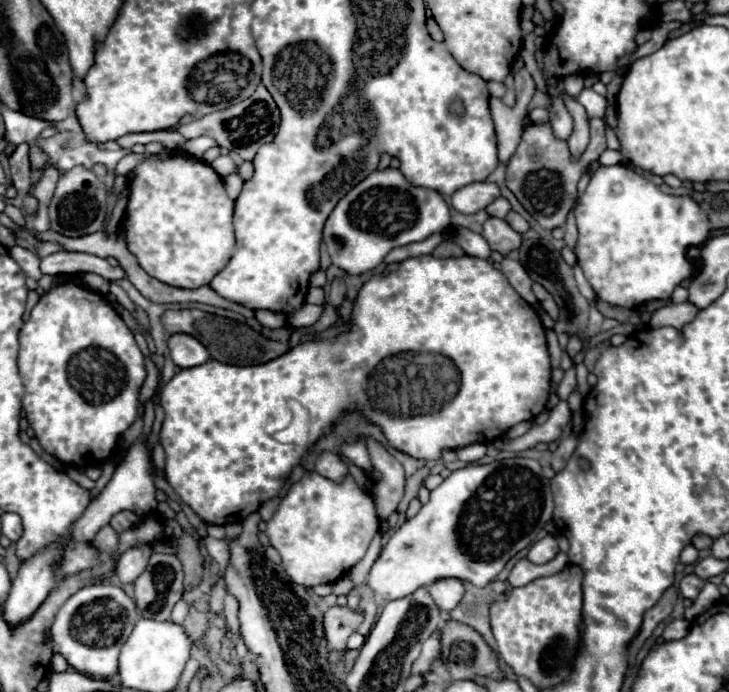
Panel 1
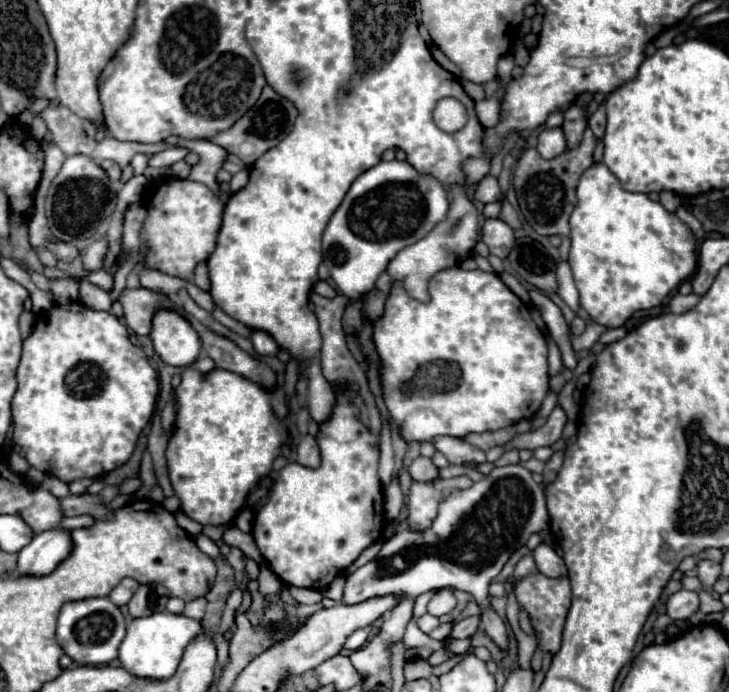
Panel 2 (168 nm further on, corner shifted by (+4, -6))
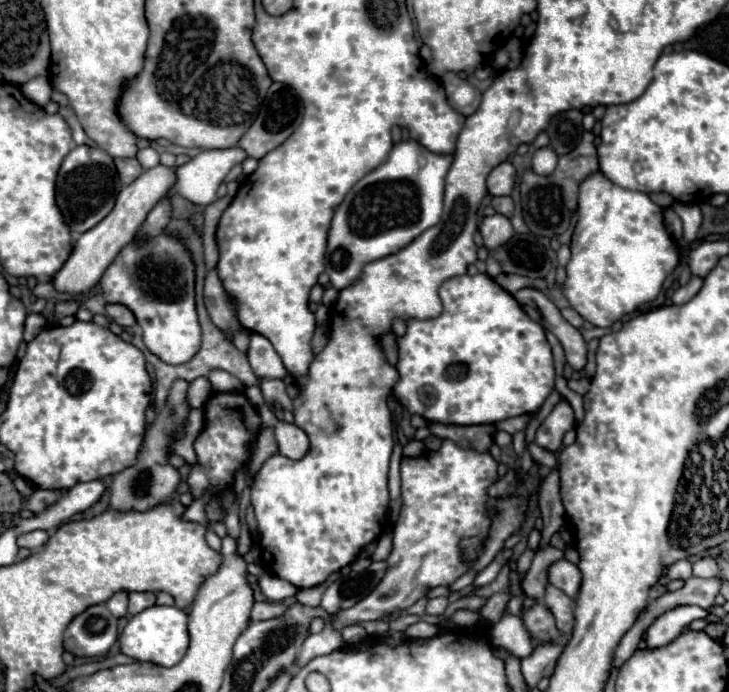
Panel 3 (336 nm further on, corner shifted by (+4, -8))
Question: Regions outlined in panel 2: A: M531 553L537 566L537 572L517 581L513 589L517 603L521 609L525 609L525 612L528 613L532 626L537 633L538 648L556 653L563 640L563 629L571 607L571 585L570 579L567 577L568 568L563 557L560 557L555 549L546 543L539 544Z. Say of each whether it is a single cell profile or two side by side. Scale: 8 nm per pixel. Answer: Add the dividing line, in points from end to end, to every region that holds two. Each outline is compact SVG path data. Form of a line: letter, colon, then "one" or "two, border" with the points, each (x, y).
A: two, border (537, 571), (549, 577), (566, 576)

